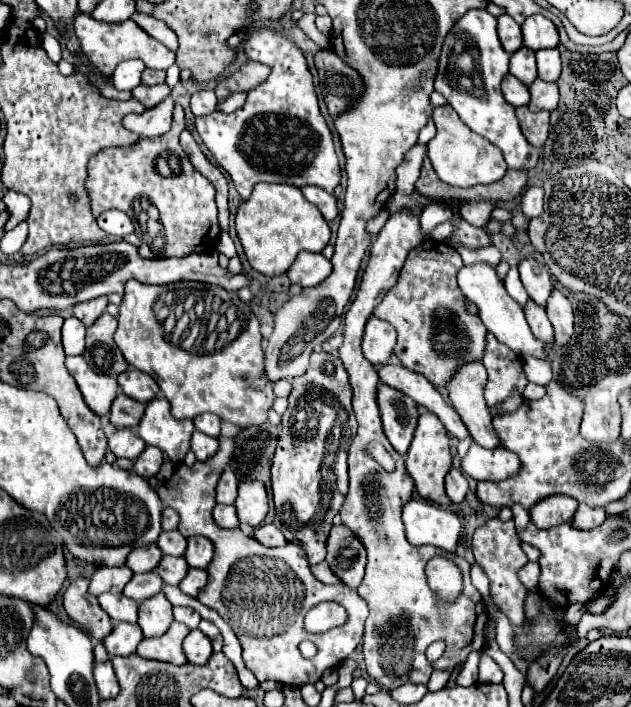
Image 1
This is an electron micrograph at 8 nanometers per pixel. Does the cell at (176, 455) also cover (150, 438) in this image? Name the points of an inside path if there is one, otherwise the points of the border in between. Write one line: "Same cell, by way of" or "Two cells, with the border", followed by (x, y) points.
Same cell, by way of (151, 437)

